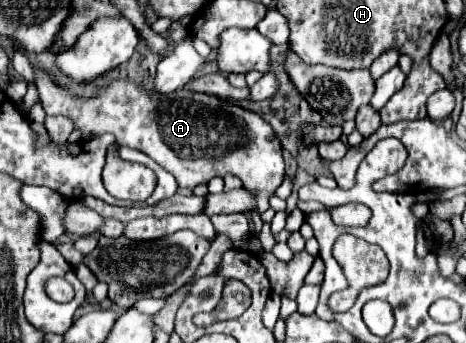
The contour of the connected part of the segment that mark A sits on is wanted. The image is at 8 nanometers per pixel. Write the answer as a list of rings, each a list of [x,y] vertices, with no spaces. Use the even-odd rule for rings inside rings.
[[[36,70],[36,86],[48,116],[62,114],[72,118],[82,132],[82,140],[108,132],[114,134],[118,144],[142,150],[168,170],[176,178],[178,188],[192,190],[214,176],[234,174],[242,180],[246,190],[255,195],[257,210],[266,211],[269,198],[285,178],[282,146],[272,126],[268,126],[262,116],[222,98],[200,92],[192,94],[188,90],[160,96],[138,90],[134,84],[120,80],[102,90],[96,98],[84,100],[80,96],[70,96],[66,90],[54,88],[50,78],[40,70]],[[272,176],[276,176],[276,180],[272,180]]]

